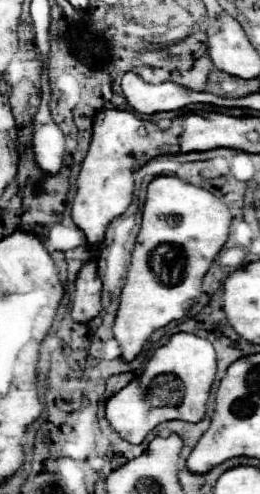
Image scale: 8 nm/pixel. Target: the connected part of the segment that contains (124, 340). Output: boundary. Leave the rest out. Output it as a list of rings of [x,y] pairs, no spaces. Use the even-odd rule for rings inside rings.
[[[157,176],[149,184],[147,202],[145,202],[145,208],[143,208],[141,232],[137,236],[131,268],[129,268],[127,282],[123,286],[123,292],[121,292],[121,304],[119,304],[115,326],[113,326],[113,334],[115,334],[115,340],[119,342],[119,346],[123,350],[121,358],[125,362],[131,362],[141,352],[143,344],[147,342],[147,338],[157,328],[161,328],[161,326],[165,326],[173,320],[181,320],[189,312],[191,304],[201,294],[203,276],[207,274],[215,256],[219,254],[219,250],[227,242],[229,224],[231,224],[229,208],[217,196],[213,196],[209,190],[193,186],[193,184],[189,184],[189,182],[185,182],[177,176]],[[169,214],[181,216],[181,220],[175,228],[171,228],[165,222],[165,216],[169,216]]]

